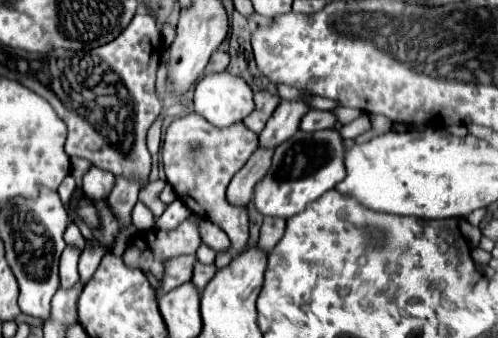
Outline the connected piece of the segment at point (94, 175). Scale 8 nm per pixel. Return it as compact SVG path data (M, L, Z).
M90 167L90 171L84 175L84 181L82 181L84 195L94 201L106 201L112 187L114 187L114 175L98 167Z

